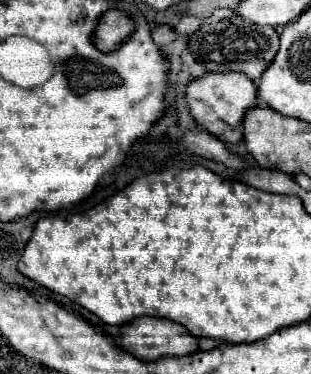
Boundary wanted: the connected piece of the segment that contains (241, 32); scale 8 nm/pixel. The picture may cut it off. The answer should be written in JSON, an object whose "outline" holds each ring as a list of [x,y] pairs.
{"outline":[[[235,16],[221,22],[205,22],[199,32],[191,34],[189,48],[209,72],[245,72],[251,80],[259,80],[279,50],[279,32],[277,28],[255,26]]]}

